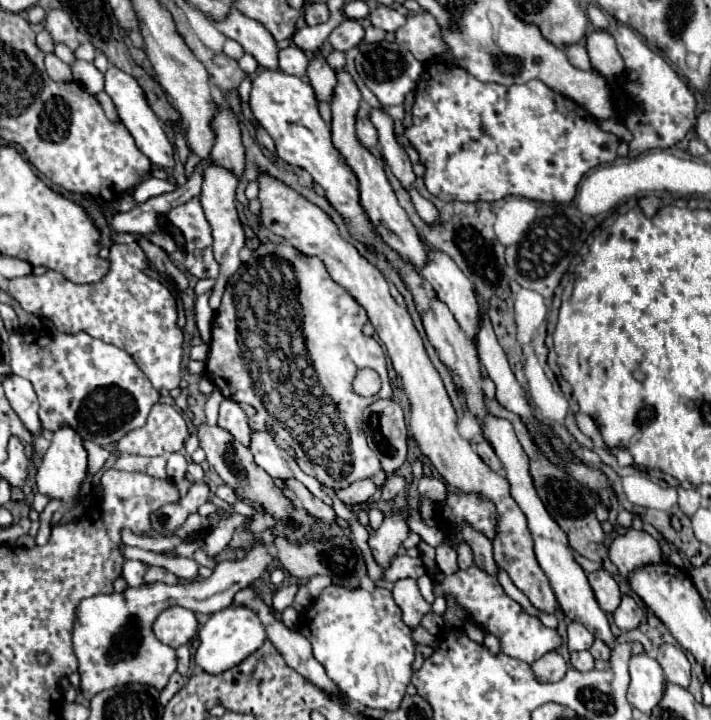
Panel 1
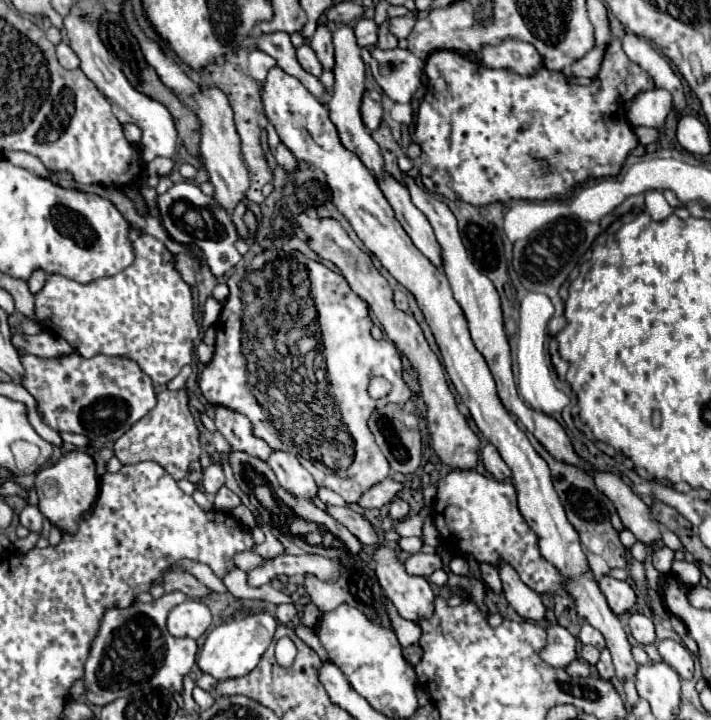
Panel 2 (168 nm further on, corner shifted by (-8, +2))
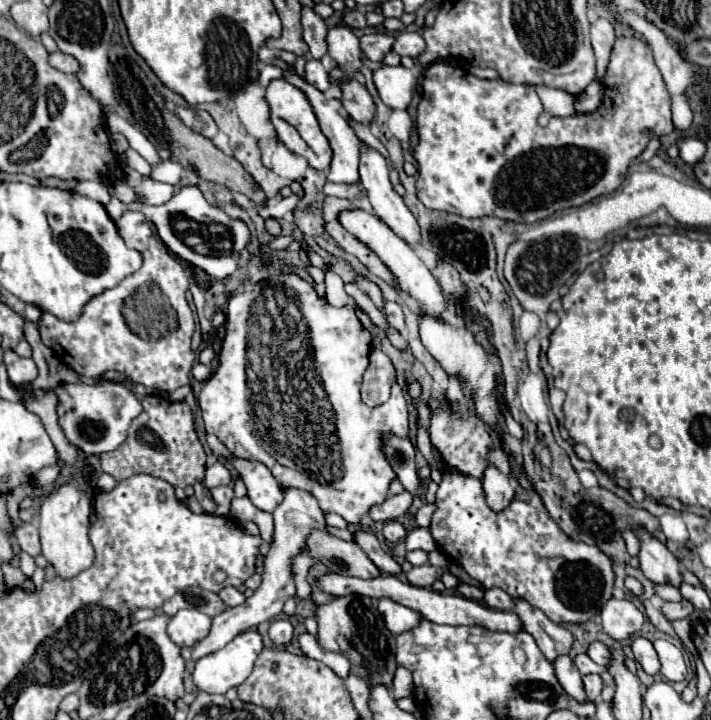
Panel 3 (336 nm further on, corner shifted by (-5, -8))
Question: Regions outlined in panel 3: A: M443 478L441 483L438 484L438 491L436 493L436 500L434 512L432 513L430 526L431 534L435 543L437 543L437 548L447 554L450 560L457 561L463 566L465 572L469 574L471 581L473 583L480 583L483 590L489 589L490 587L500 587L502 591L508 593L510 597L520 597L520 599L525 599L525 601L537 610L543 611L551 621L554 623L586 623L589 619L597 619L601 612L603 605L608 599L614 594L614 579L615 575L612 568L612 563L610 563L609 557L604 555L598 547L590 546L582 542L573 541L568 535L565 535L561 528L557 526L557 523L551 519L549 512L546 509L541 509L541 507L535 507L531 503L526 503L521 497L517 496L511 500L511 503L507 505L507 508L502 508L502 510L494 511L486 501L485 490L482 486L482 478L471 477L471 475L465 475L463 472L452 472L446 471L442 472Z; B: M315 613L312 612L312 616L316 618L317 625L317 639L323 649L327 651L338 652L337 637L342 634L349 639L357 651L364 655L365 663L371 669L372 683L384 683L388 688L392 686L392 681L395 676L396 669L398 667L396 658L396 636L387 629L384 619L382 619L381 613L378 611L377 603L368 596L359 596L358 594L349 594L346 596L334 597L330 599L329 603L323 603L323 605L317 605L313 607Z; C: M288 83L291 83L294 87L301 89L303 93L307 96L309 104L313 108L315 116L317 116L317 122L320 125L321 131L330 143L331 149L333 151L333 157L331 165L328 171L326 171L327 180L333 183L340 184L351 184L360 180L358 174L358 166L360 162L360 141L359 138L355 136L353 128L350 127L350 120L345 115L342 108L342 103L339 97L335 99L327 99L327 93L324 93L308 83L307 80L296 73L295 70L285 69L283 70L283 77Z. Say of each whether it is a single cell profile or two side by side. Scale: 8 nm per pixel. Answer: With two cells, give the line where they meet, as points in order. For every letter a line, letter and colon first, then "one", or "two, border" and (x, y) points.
A: one
B: one
C: one

